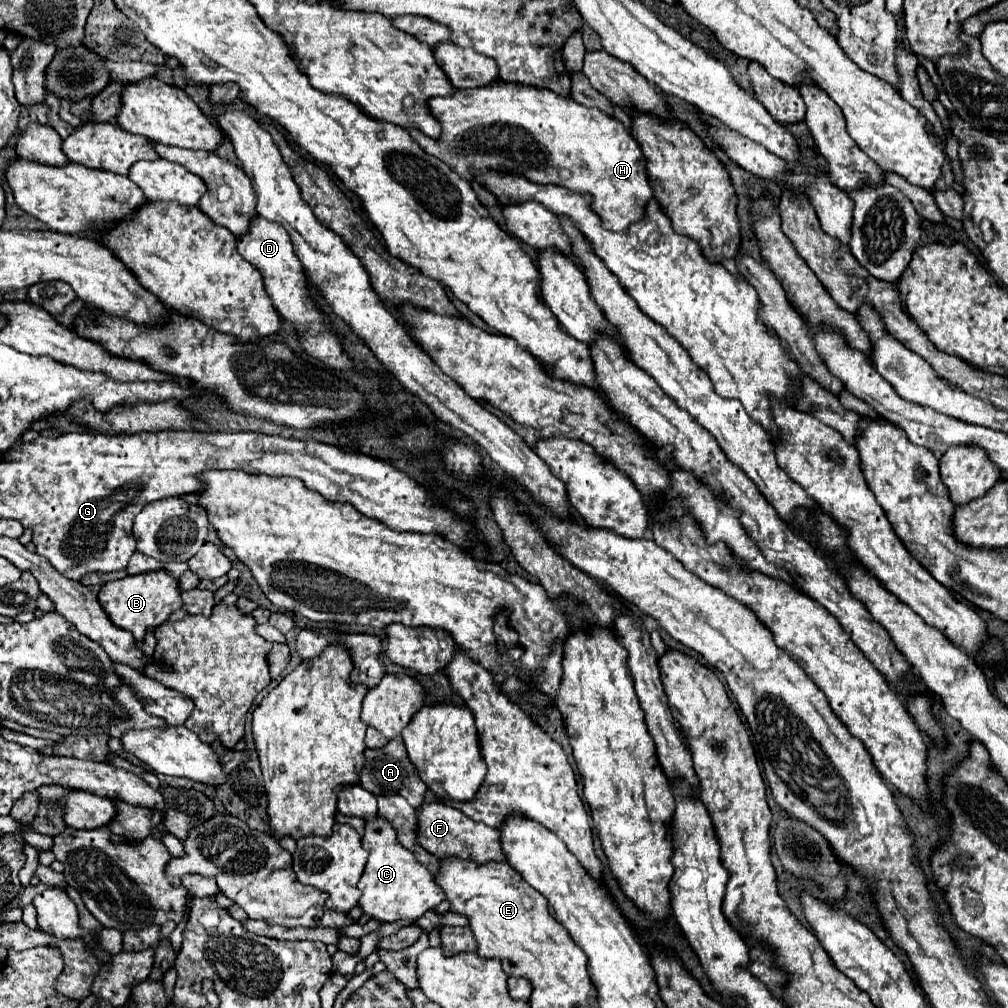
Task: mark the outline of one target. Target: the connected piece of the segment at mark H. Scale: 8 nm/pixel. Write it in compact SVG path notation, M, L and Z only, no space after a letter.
M500 80L488 86L456 90L452 96L434 96L426 104L430 114L438 120L442 134L434 140L424 132L420 134L416 128L410 128L410 136L420 142L428 154L448 164L460 178L468 178L468 182L472 182L476 180L472 170L500 170L506 174L524 176L536 184L556 184L578 194L588 194L592 198L592 210L602 218L602 226L614 232L628 230L634 222L646 216L646 206L654 194L646 176L644 154L626 126L600 108L582 106L572 98L554 94L548 88Z

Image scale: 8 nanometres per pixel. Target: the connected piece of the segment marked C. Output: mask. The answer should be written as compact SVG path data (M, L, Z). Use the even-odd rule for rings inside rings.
M384 818L366 820L366 832L362 836L362 846L368 850L368 862L364 874L358 882L362 898L358 902L360 910L378 922L412 920L416 922L426 910L436 908L444 900L444 890L434 882L434 876L426 866L422 866L398 840L396 832Z

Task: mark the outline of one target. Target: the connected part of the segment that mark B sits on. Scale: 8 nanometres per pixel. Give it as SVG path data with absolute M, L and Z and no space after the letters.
M164 570L148 572L140 576L126 576L122 580L106 582L98 592L98 602L108 614L110 622L122 630L132 632L136 642L140 642L150 628L164 624L174 610L182 608L180 590L176 588L176 578Z

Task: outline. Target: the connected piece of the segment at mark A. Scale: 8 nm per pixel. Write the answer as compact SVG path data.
M398 738L396 742L388 742L384 748L378 748L378 750L366 750L364 756L366 756L366 766L362 768L362 774L360 774L360 786L364 786L364 790L372 792L374 796L400 794L414 808L418 808L424 802L424 794L426 794L428 788L418 778L418 772L414 770L412 762L410 762L410 758L406 754L402 738Z

